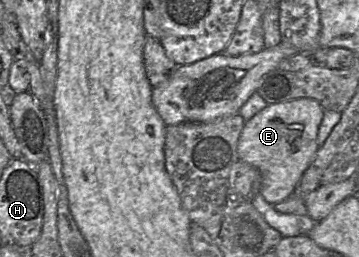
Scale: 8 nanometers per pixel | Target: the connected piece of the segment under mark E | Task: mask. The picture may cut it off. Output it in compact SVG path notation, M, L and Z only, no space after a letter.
M298 98L269 104L245 122L239 137L239 161L247 163L261 174L260 194L271 205L290 197L317 152L317 135L324 109L312 98Z

